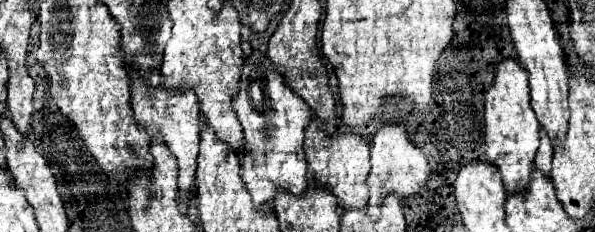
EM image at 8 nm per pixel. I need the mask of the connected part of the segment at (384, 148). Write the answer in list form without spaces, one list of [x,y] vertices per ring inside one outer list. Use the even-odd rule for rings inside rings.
[[[393,122],[393,124],[381,126],[379,132],[373,136],[373,144],[371,144],[371,172],[367,178],[367,184],[371,188],[369,206],[379,208],[389,194],[395,194],[401,198],[419,196],[429,174],[431,174],[431,168],[425,154],[407,138],[403,124]]]

